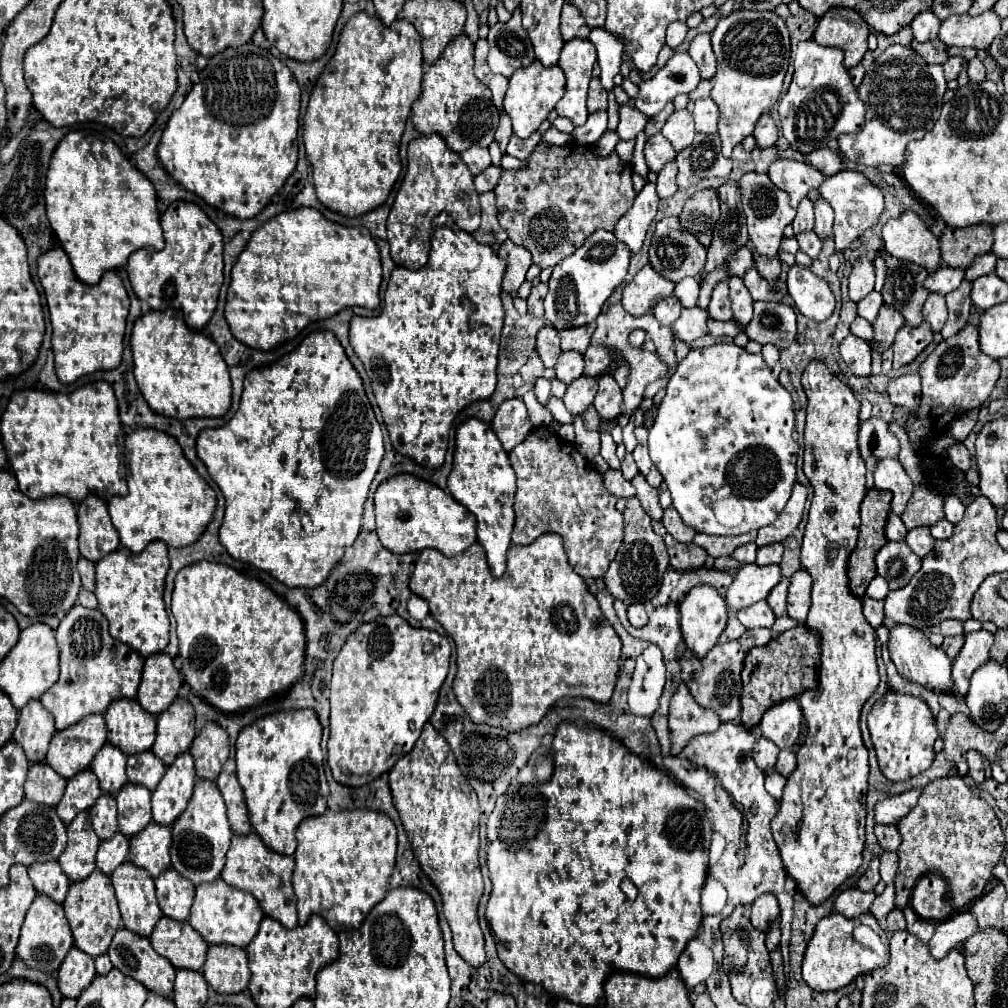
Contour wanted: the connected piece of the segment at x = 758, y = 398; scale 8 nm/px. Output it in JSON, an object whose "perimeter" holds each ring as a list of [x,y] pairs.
{"perimeter":[[[714,344],[698,350],[690,350],[690,354],[678,362],[678,366],[672,372],[672,378],[666,386],[666,396],[658,406],[658,414],[654,420],[654,426],[650,428],[648,436],[648,450],[650,458],[656,464],[656,468],[662,472],[664,482],[668,484],[668,490],[672,494],[672,506],[678,510],[684,524],[692,526],[696,532],[704,534],[716,534],[716,536],[738,536],[750,530],[758,530],[762,526],[772,524],[776,516],[784,510],[784,504],[788,502],[788,496],[792,492],[792,486],[796,482],[796,452],[798,444],[794,440],[794,404],[790,392],[772,376],[772,370],[764,364],[762,354],[750,354],[744,348],[736,344]]]}

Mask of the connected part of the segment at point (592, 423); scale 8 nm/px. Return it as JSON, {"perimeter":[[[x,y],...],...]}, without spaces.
{"perimeter":[[[588,406],[588,408],[586,408],[586,412],[582,414],[582,420],[584,420],[586,430],[598,430],[600,416],[598,416],[598,412],[594,410],[594,406]]]}

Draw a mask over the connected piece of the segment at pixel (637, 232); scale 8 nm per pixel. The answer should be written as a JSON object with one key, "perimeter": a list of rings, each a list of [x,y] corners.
{"perimeter":[[[648,182],[636,196],[632,208],[616,222],[614,236],[624,242],[630,252],[638,252],[642,248],[646,230],[658,212],[658,202],[660,198],[656,194],[656,184]]]}

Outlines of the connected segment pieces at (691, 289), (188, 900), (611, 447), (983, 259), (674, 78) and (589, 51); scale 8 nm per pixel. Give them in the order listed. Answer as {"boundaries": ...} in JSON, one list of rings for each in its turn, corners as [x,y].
{"boundaries":[[[[682,278],[674,288],[674,296],[682,306],[694,306],[698,298],[698,282],[694,278]]],[[[168,868],[156,878],[156,896],[164,916],[178,922],[188,920],[194,900],[194,884],[188,878]]],[[[602,434],[602,450],[600,450],[600,454],[610,464],[611,469],[620,469],[620,460],[616,456],[616,444],[614,444],[610,434]]],[[[992,252],[982,254],[982,256],[978,256],[978,258],[966,268],[966,280],[973,282],[978,276],[991,273],[992,270],[994,270],[994,266],[996,266],[996,256],[994,256]]],[[[676,52],[652,80],[644,80],[634,106],[648,118],[656,116],[676,94],[690,94],[700,82],[698,68],[688,54]]],[[[572,38],[564,44],[558,66],[566,74],[566,94],[556,104],[556,112],[582,126],[588,118],[586,94],[588,82],[592,78],[592,68],[596,64],[596,48],[588,38]]]]}

